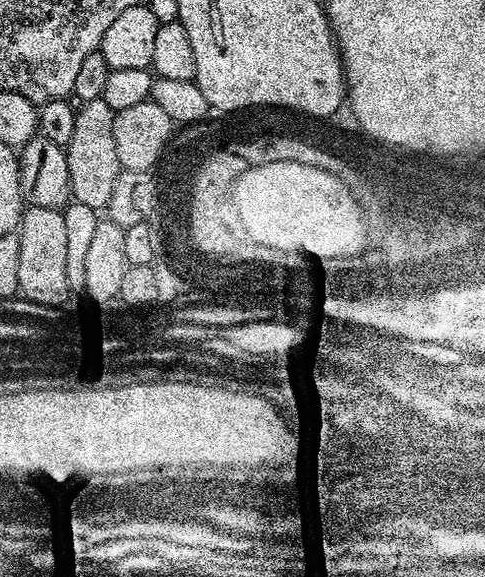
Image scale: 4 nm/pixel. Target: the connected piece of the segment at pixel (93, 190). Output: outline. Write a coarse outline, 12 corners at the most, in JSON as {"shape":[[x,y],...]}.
{"shape":[[80,104],[65,148],[72,198],[108,208],[123,170],[114,114]]}

